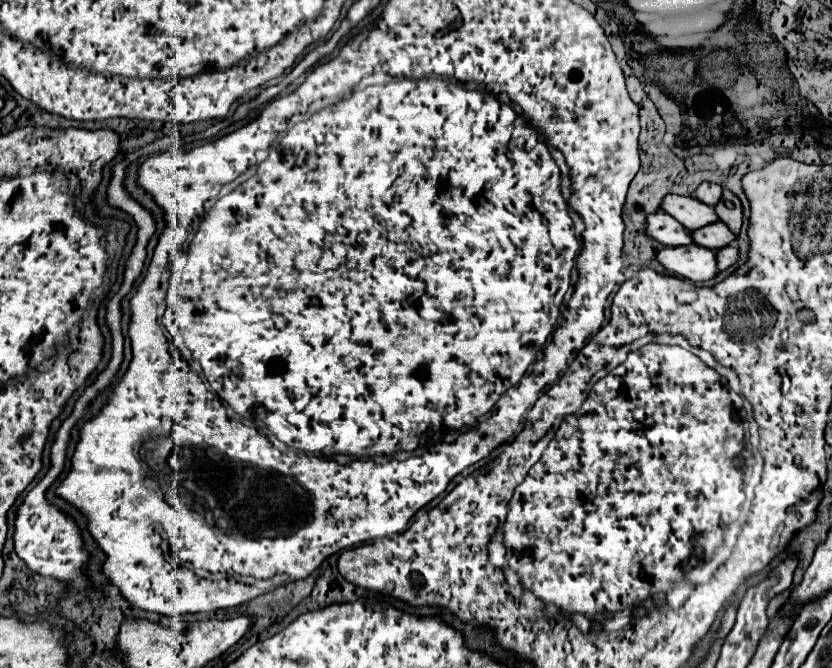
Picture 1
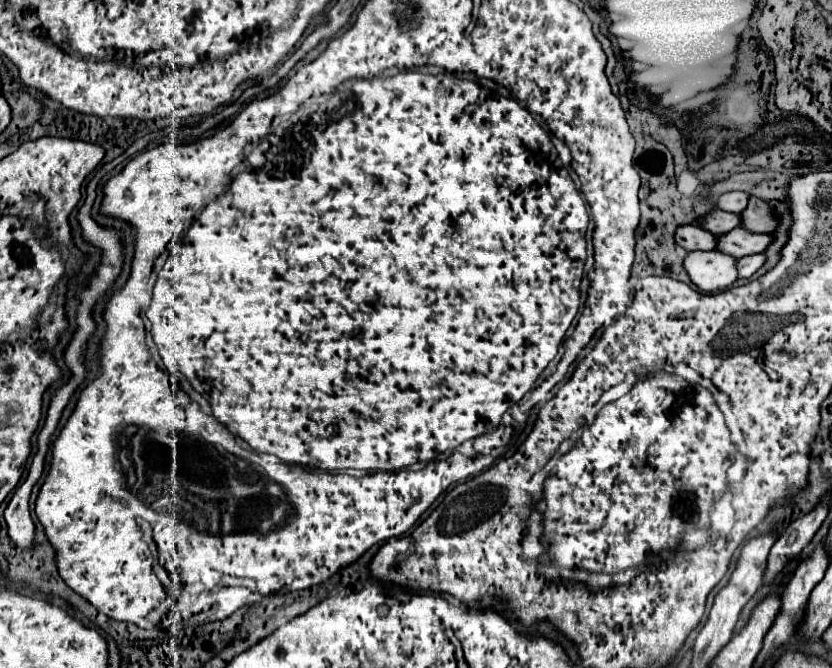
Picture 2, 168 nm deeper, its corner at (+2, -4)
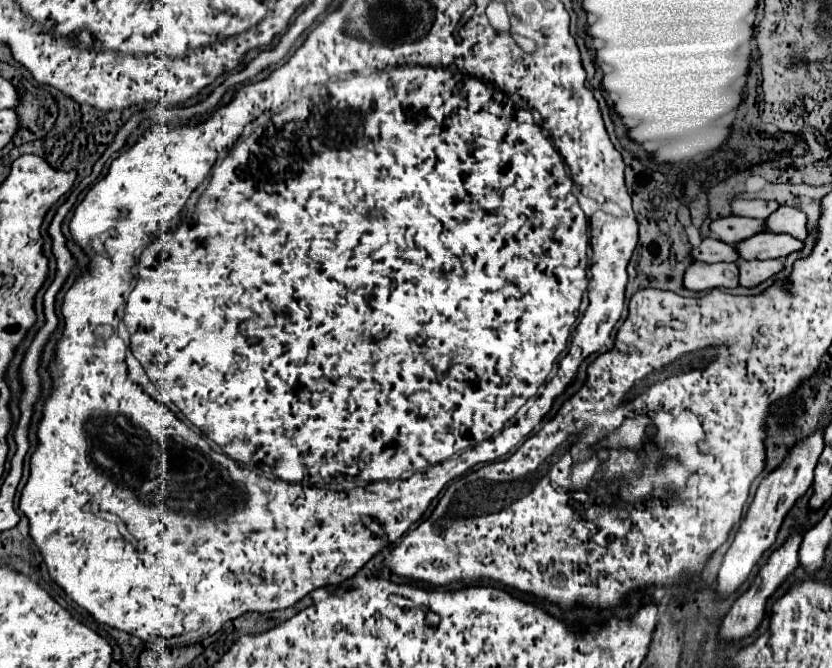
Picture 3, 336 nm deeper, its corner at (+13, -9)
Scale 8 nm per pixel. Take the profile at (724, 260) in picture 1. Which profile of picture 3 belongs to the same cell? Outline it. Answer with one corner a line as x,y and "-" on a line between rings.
769,259
769,261
741,261
739,273
741,273
741,285
743,287
757,287
759,283
767,281
769,277
777,275
785,267
783,259

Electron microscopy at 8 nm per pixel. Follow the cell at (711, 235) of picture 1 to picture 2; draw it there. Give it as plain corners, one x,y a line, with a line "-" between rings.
738,226
734,228
734,232
726,232
726,236
718,236
718,250
734,258
742,258
748,254
764,252
770,240
772,238
768,234
752,234

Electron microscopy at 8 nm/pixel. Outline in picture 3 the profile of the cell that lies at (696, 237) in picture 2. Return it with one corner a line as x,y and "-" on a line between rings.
703,239
703,243
699,247
695,247
691,251
695,261
703,261
703,263
719,263
719,261
739,261
739,253
733,245
727,245
719,239

